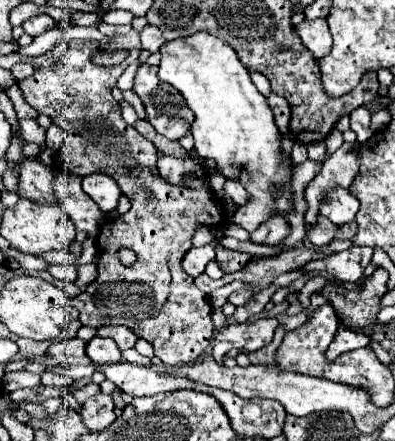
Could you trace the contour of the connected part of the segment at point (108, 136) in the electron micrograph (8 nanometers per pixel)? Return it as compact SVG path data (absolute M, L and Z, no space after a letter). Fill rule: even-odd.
M134 31L134 39L127 39L127 46L130 46L130 57L112 67L112 69L102 69L94 65L92 53L94 53L94 41L70 41L68 53L52 67L42 67L38 69L32 77L24 79L18 83L18 87L24 93L24 99L28 105L32 105L38 113L48 115L52 123L60 125L66 131L66 141L64 147L58 151L58 159L62 163L56 163L56 169L64 169L68 173L86 177L90 173L104 173L110 175L120 191L130 199L132 207L128 213L108 219L102 225L102 231L98 235L98 249L100 249L100 261L98 261L98 279L86 287L86 291L76 297L72 303L80 311L80 321L82 325L88 327L102 327L102 325L124 325L132 329L138 337L150 341L154 345L154 355L164 363L164 365L186 365L192 361L198 361L202 355L208 353L210 341L214 335L214 323L210 319L212 307L206 299L206 295L194 285L192 277L184 273L180 261L182 255L192 247L192 235L198 227L218 227L224 225L226 213L224 207L218 203L214 197L210 183L206 179L206 187L200 191L186 189L186 187L174 187L166 183L158 175L158 151L156 147L138 135L134 129L116 129L108 117L114 117L120 109L120 103L112 97L112 89L122 75L122 71L132 62L139 58L141 52L141 42L139 34ZM120 249L132 249L136 253L136 263L130 267L124 267L120 263Z

